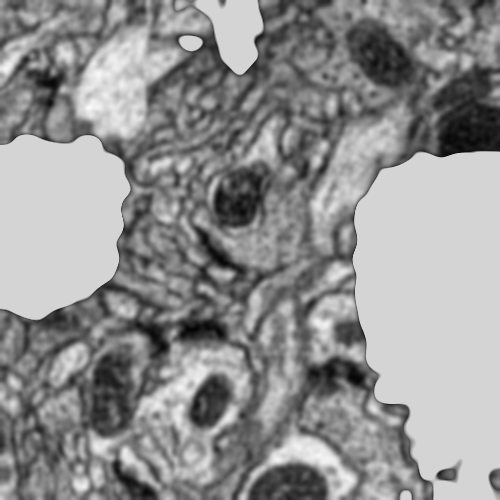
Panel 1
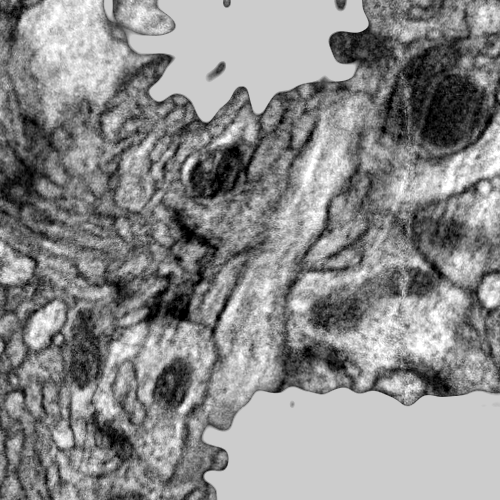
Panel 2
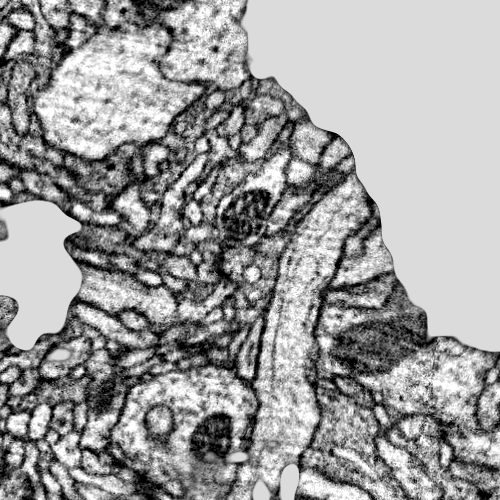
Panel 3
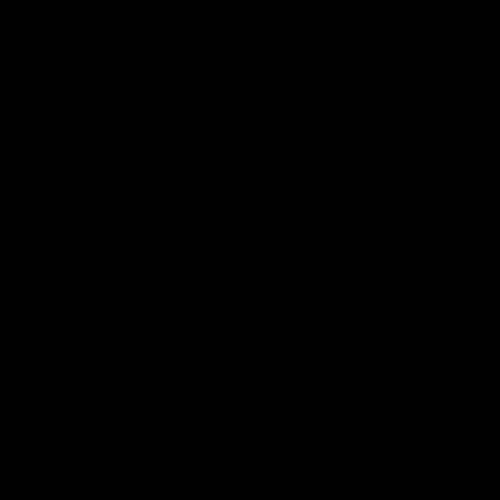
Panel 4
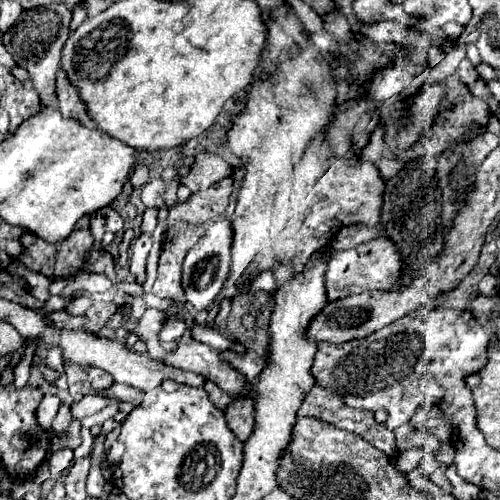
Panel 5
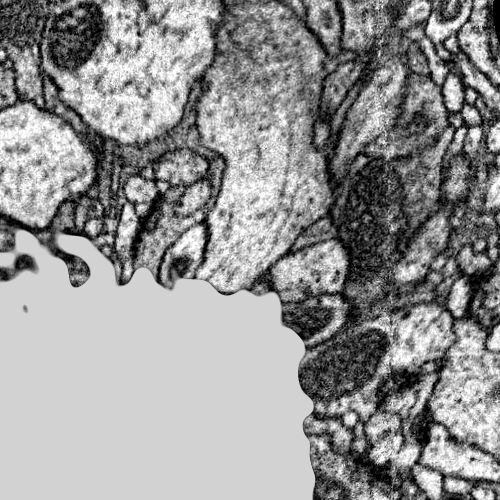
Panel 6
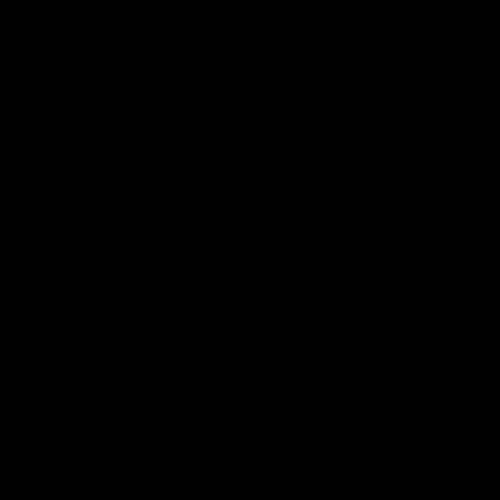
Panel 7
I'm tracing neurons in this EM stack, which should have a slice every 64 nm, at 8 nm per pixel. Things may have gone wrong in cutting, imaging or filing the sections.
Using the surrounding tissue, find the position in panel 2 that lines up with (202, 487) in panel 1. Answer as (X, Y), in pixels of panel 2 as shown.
(173, 464)

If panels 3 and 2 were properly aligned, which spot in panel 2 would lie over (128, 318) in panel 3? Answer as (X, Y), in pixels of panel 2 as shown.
(92, 276)

